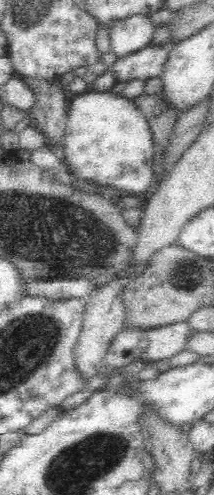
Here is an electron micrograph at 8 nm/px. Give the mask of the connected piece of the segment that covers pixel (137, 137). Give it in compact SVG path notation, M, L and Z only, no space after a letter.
M86 91L71 96L63 142L58 151L74 177L99 186L115 187L120 191L127 192L128 195L148 193L148 186L153 180L153 135L149 128L148 119L142 115L142 112L130 98L115 93Z

